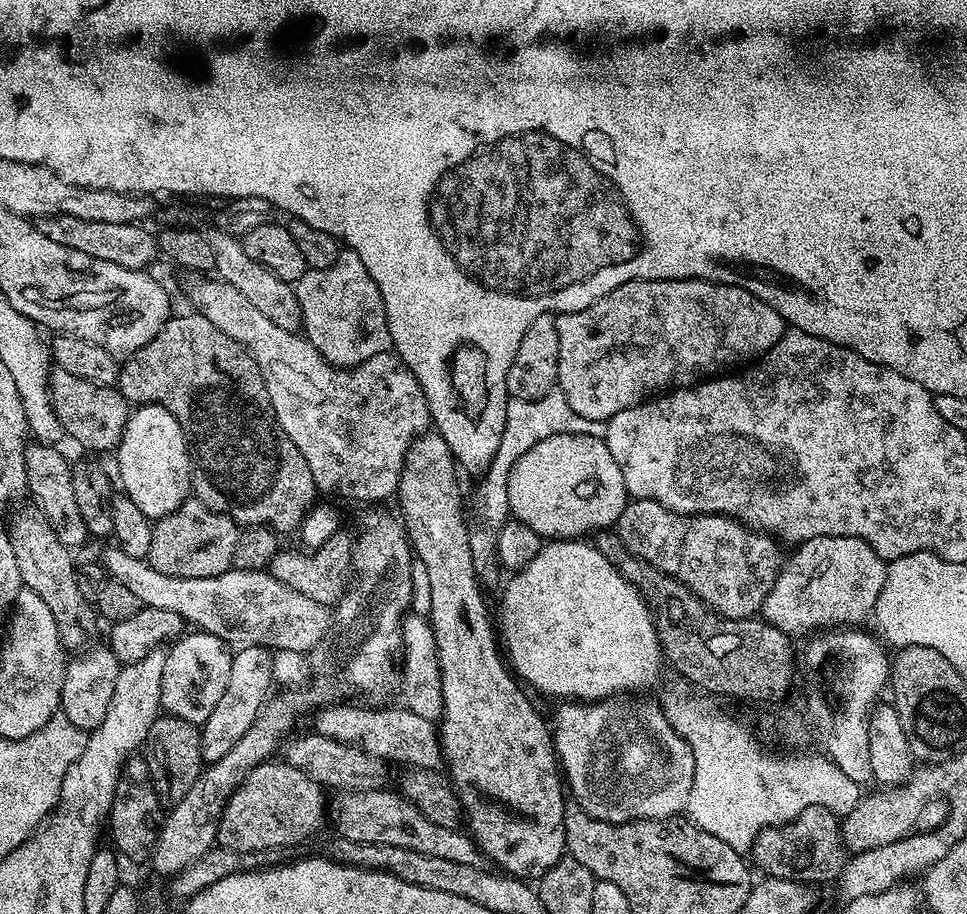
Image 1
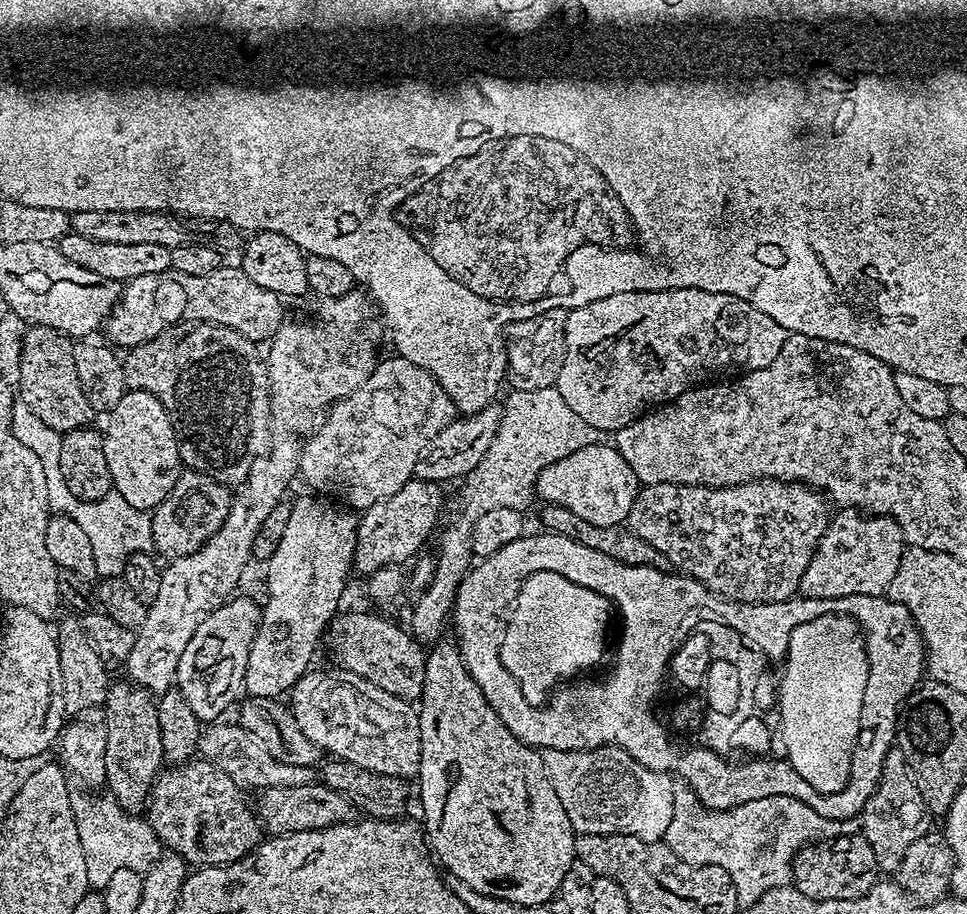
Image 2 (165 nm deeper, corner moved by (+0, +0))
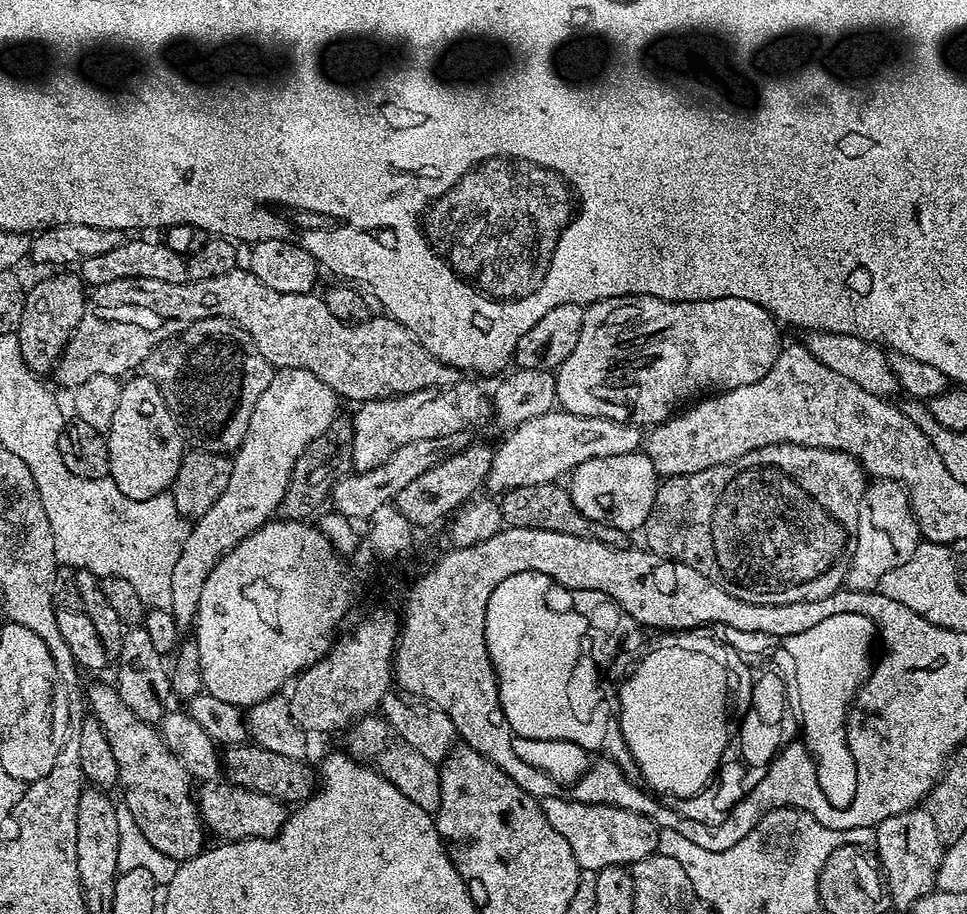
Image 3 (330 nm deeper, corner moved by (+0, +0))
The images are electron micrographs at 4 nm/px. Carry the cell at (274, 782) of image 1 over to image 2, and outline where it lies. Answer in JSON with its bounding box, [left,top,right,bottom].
[146,758,262,868]

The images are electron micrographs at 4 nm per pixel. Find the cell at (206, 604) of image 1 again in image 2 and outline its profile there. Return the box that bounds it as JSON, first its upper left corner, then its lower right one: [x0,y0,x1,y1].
[340,612,426,702]

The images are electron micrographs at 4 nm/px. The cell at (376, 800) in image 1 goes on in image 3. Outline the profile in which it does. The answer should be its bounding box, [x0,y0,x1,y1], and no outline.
[195,778,290,842]

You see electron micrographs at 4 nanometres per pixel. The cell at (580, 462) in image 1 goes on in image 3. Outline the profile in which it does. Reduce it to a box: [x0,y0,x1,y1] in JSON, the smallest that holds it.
[566,450,658,534]

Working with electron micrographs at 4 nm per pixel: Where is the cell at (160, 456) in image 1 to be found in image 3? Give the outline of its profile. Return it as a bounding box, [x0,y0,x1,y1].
[106,374,186,500]

